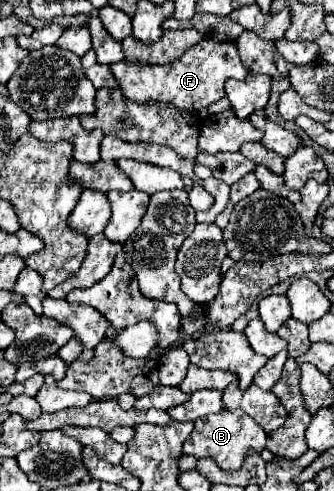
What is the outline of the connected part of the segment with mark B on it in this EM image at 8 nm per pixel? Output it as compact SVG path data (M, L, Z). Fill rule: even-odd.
M225 409L221 413L207 415L207 417L201 417L195 421L195 429L187 437L187 441L183 445L183 453L193 455L197 459L213 457L221 469L235 471L243 463L247 449L255 449L255 451L265 449L265 439L267 439L265 431L259 429L259 425L255 425L255 421L251 421L251 417L247 417L243 411L239 411L239 409L227 411Z

